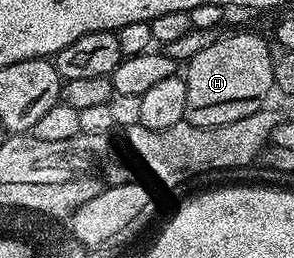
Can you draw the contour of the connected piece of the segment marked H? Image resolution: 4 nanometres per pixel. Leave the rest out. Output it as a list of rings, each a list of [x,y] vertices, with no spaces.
[[[257,33],[224,34],[211,47],[203,47],[183,70],[187,87],[185,120],[196,128],[215,128],[266,108],[265,100],[275,89],[273,55],[274,50]]]

